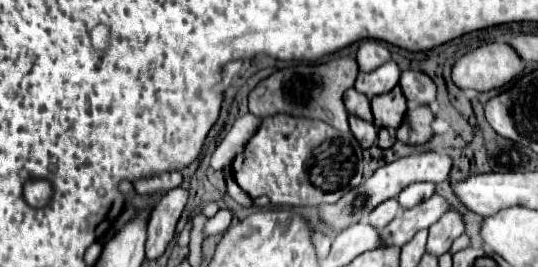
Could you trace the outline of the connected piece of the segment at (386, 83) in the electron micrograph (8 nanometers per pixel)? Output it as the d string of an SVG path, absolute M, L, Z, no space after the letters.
M387 61L383 65L379 65L377 69L363 73L359 71L357 81L355 81L355 89L361 91L363 95L367 95L369 99L373 99L375 95L387 93L391 91L397 83L399 83L399 67L395 61Z

